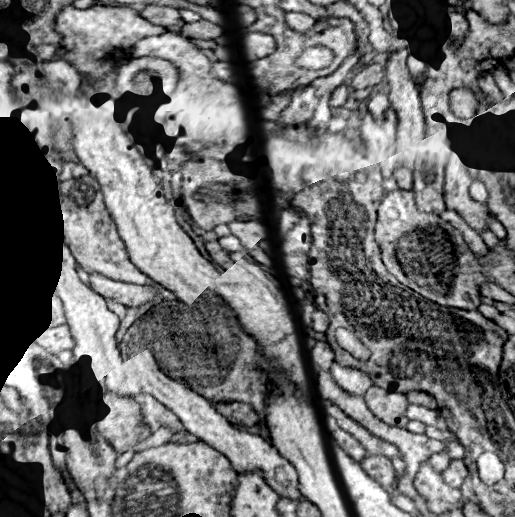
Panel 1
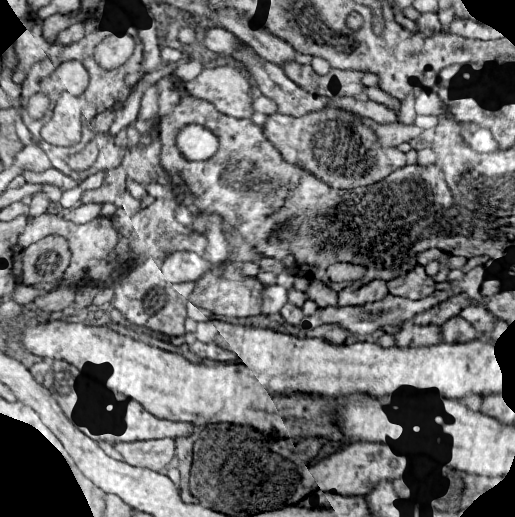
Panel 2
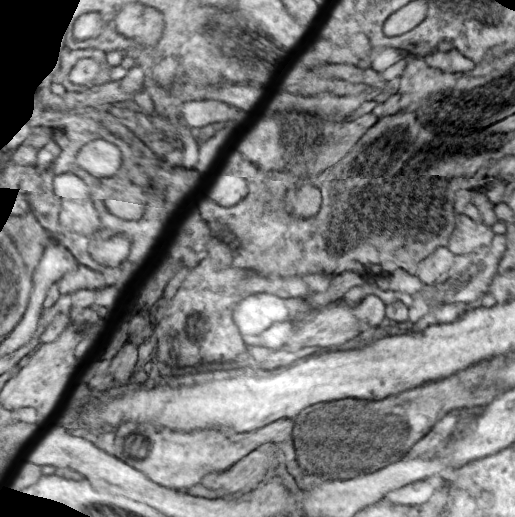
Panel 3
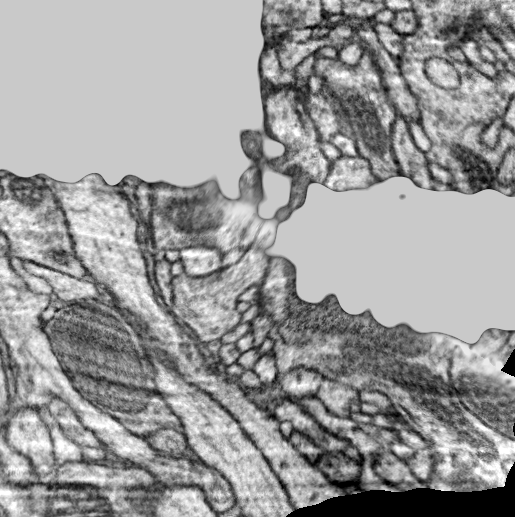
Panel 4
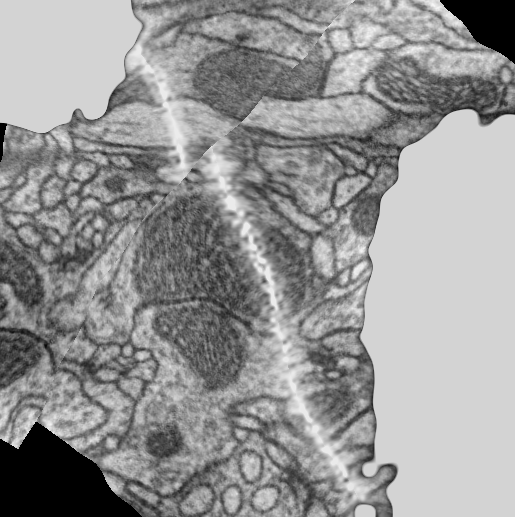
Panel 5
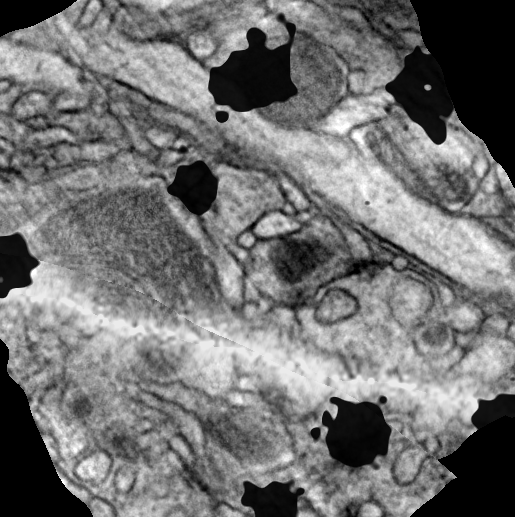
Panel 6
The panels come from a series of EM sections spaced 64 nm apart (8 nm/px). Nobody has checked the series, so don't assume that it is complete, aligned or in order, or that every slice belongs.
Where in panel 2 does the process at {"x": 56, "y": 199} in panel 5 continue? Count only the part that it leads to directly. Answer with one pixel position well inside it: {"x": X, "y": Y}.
{"x": 458, "y": 329}

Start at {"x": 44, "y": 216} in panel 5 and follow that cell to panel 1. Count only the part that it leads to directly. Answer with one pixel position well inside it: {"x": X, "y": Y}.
{"x": 430, "y": 484}

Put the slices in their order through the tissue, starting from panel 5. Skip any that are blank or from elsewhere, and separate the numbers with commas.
5, 6, 4, 1, 2, 3

